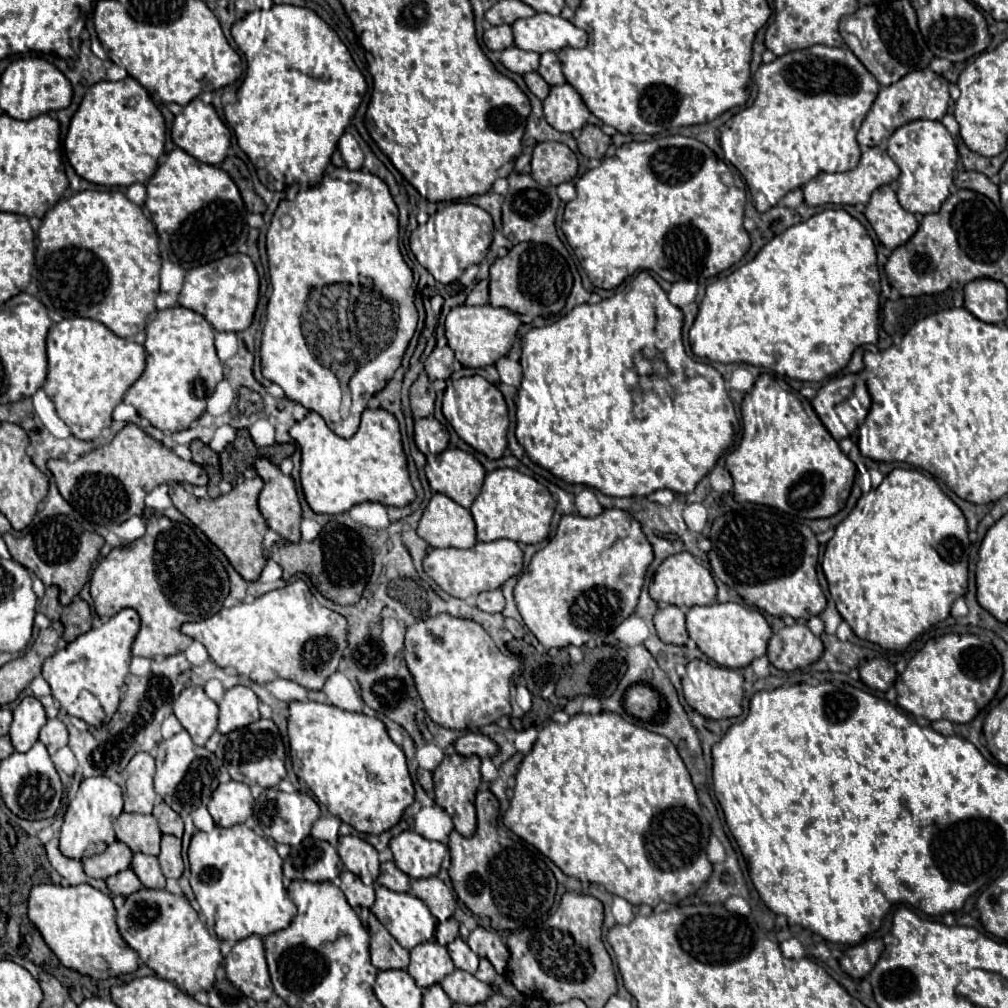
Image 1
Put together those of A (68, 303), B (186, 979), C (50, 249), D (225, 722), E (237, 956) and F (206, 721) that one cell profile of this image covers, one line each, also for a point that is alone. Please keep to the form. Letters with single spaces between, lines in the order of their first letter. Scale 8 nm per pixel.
A C
B
D
E
F

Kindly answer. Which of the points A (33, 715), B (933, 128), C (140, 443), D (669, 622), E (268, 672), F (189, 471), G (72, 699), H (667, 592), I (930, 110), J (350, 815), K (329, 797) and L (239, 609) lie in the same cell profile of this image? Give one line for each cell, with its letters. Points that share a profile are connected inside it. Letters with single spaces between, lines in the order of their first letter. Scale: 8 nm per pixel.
A
B
C F
D
E L
G
H
I
J K

